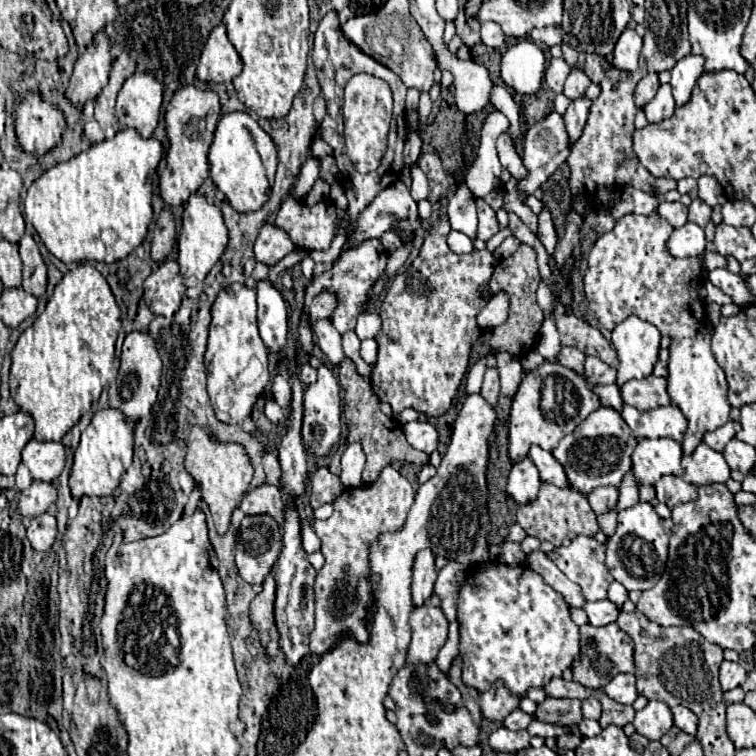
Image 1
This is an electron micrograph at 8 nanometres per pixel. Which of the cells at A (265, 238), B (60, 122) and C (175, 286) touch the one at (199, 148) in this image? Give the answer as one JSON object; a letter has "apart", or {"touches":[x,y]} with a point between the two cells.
{"A":"apart","B":"apart","C":"apart"}

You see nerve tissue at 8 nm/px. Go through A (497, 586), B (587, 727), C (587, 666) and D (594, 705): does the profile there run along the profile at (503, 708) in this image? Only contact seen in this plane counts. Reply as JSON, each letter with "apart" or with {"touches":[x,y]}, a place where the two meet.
{"A":{"touches":[505,685]},"B":"apart","C":"apart","D":"apart"}

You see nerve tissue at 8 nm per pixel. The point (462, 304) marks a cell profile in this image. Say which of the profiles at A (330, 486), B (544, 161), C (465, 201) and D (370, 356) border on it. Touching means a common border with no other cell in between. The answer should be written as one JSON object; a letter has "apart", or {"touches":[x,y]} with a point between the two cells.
{"A":"apart","B":"apart","C":{"touches":[449,222]},"D":{"touches":[377,351]}}

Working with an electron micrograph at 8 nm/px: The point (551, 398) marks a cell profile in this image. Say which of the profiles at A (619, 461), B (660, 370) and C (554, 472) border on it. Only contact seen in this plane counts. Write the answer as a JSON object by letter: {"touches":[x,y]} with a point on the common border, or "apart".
{"A":{"touches":[585,418]},"B":"apart","C":{"touches":[538,446]}}

